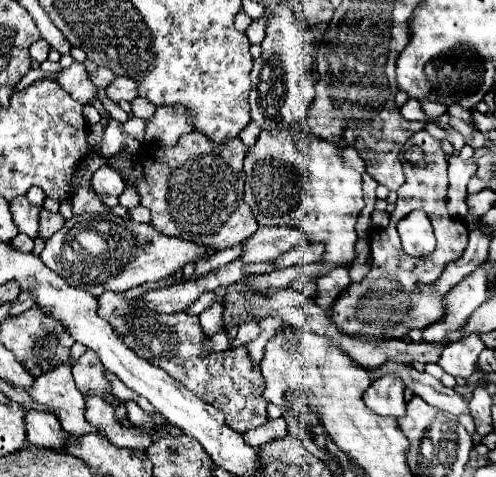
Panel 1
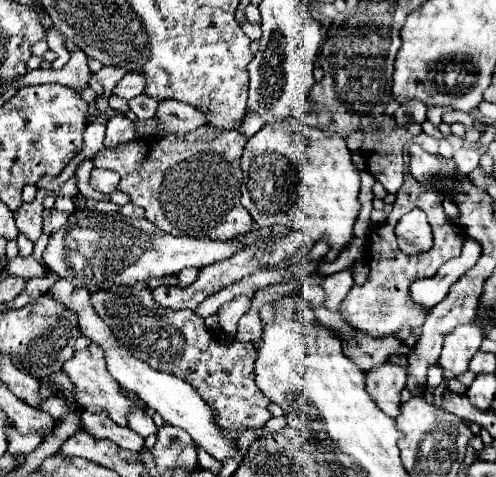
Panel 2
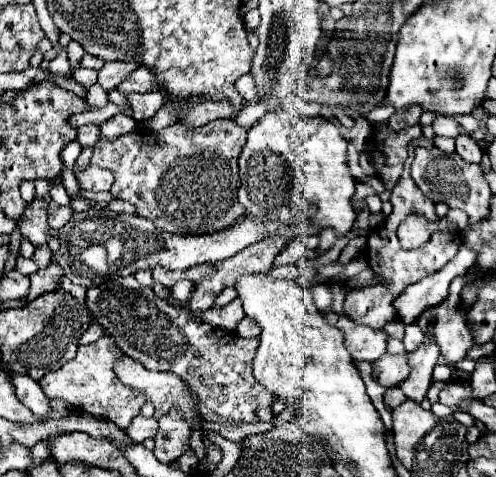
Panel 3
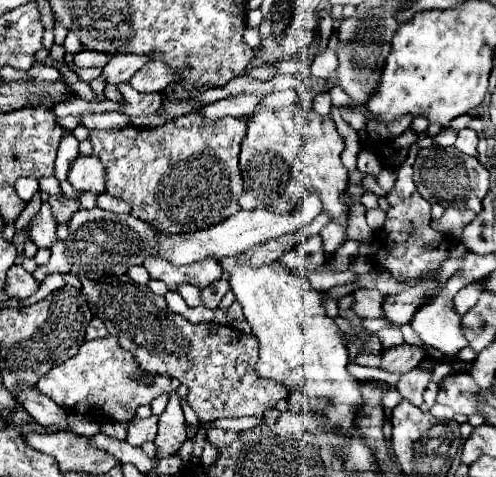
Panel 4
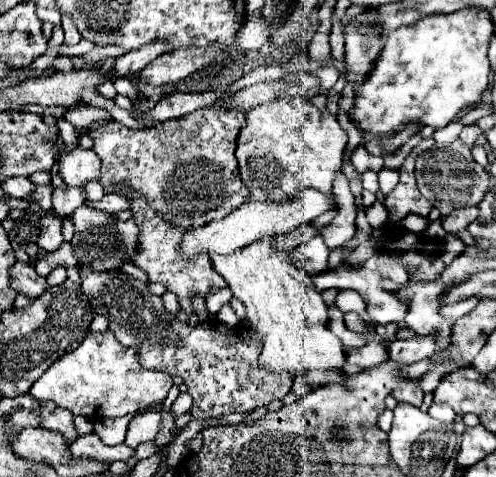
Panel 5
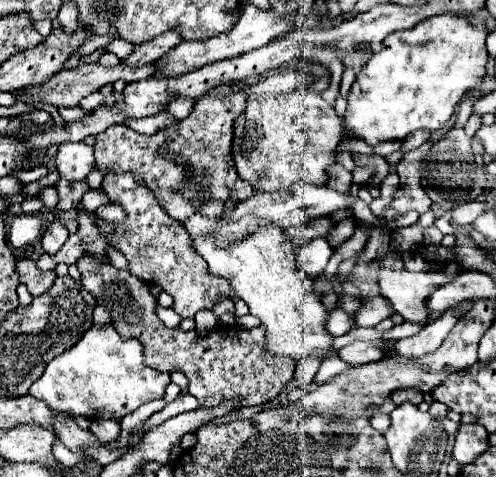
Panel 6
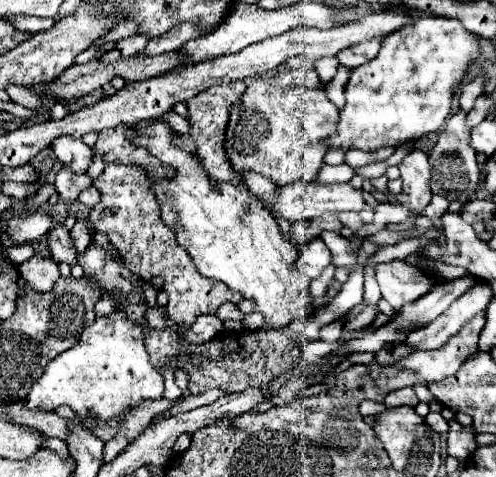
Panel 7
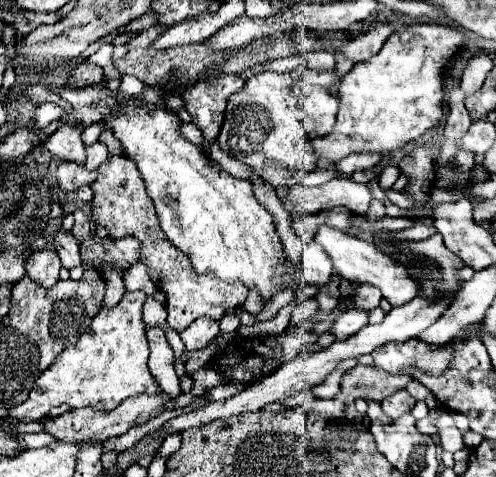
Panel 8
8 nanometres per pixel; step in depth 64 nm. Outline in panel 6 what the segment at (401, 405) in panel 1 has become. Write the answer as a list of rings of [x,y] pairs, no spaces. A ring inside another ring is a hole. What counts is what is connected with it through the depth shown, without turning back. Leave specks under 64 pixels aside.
[[[450,308],[444,312],[444,316],[436,318],[434,322],[426,324],[416,336],[402,338],[394,344],[394,354],[402,358],[420,358],[424,354],[430,354],[440,348],[448,332],[458,324],[458,314],[456,308]]]

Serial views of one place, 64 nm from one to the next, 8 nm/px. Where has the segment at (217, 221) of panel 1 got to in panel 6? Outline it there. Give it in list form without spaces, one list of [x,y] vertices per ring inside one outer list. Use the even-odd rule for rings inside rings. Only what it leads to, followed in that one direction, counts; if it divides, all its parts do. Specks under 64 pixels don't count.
[[[242,90],[224,98],[204,94],[202,98],[198,98],[194,110],[184,120],[180,120],[176,126],[162,128],[156,134],[138,134],[124,124],[114,124],[112,128],[96,134],[96,164],[102,176],[132,172],[148,190],[154,192],[156,200],[176,222],[184,222],[190,214],[196,212],[210,218],[222,216],[222,210],[226,210],[226,200],[244,202],[254,194],[252,186],[238,178],[232,160],[232,128],[234,120],[244,112],[244,108],[246,98]],[[162,144],[166,144],[166,150],[176,156],[174,160],[158,152],[158,146]],[[174,190],[182,190],[184,198],[176,196]],[[196,196],[208,202],[204,202],[204,206],[192,206],[190,200],[186,200]]]

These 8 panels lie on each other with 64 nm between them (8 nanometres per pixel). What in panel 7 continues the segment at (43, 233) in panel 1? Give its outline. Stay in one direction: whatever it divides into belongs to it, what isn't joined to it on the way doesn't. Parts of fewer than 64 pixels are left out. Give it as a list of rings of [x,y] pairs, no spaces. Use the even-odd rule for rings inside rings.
[[[62,168],[54,180],[54,188],[64,204],[72,204],[78,198],[78,194],[88,186],[90,186],[88,174],[74,174],[74,172],[68,172],[66,168]]]

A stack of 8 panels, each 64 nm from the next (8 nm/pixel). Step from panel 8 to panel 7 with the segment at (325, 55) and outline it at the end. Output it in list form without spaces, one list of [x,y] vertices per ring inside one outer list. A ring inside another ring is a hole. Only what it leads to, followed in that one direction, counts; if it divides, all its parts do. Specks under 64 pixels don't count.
[[[320,58],[314,62],[316,70],[318,70],[318,76],[320,76],[320,82],[322,84],[328,84],[334,76],[336,76],[336,68],[338,68],[338,58]]]

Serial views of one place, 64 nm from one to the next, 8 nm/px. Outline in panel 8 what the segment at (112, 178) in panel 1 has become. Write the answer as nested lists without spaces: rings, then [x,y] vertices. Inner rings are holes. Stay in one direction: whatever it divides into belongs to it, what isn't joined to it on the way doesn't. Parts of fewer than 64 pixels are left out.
[[[66,124],[60,130],[56,130],[48,140],[44,140],[42,146],[46,146],[54,156],[58,156],[64,162],[76,162],[84,166],[86,150],[80,140],[80,134],[82,134],[80,128]]]

